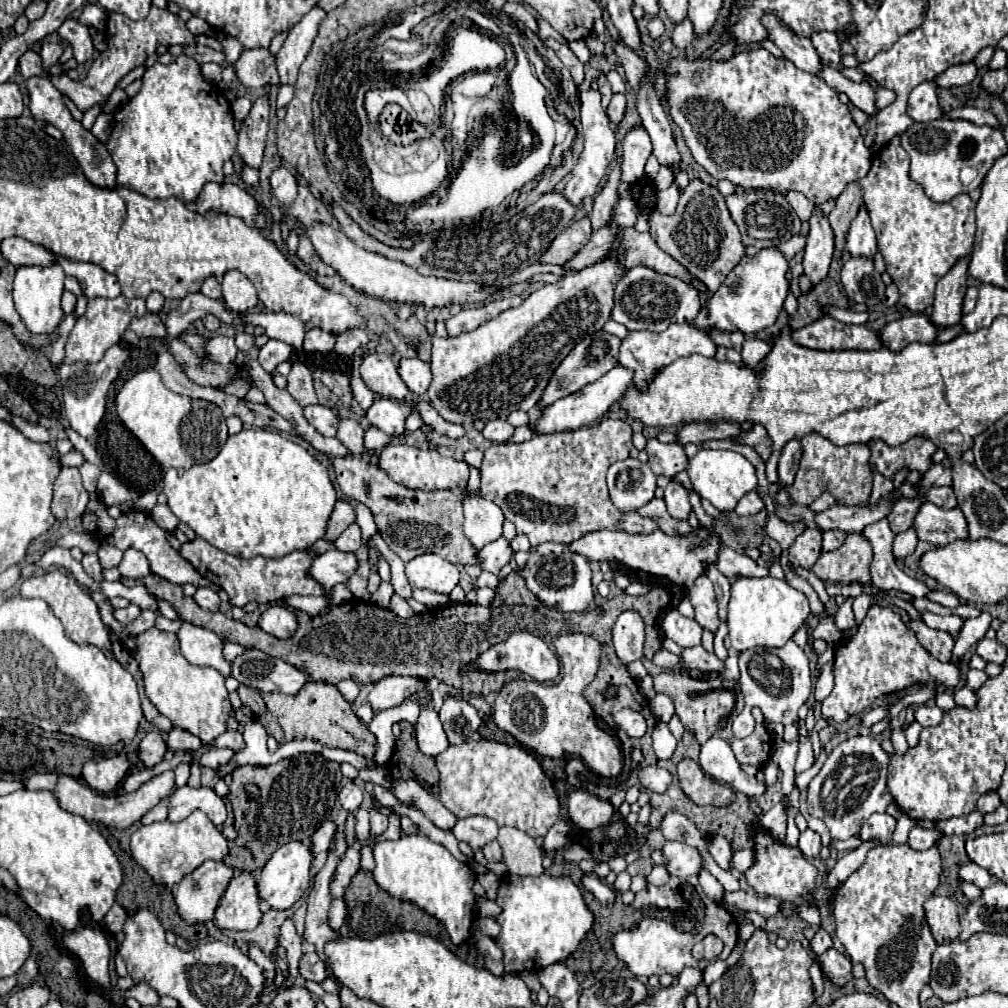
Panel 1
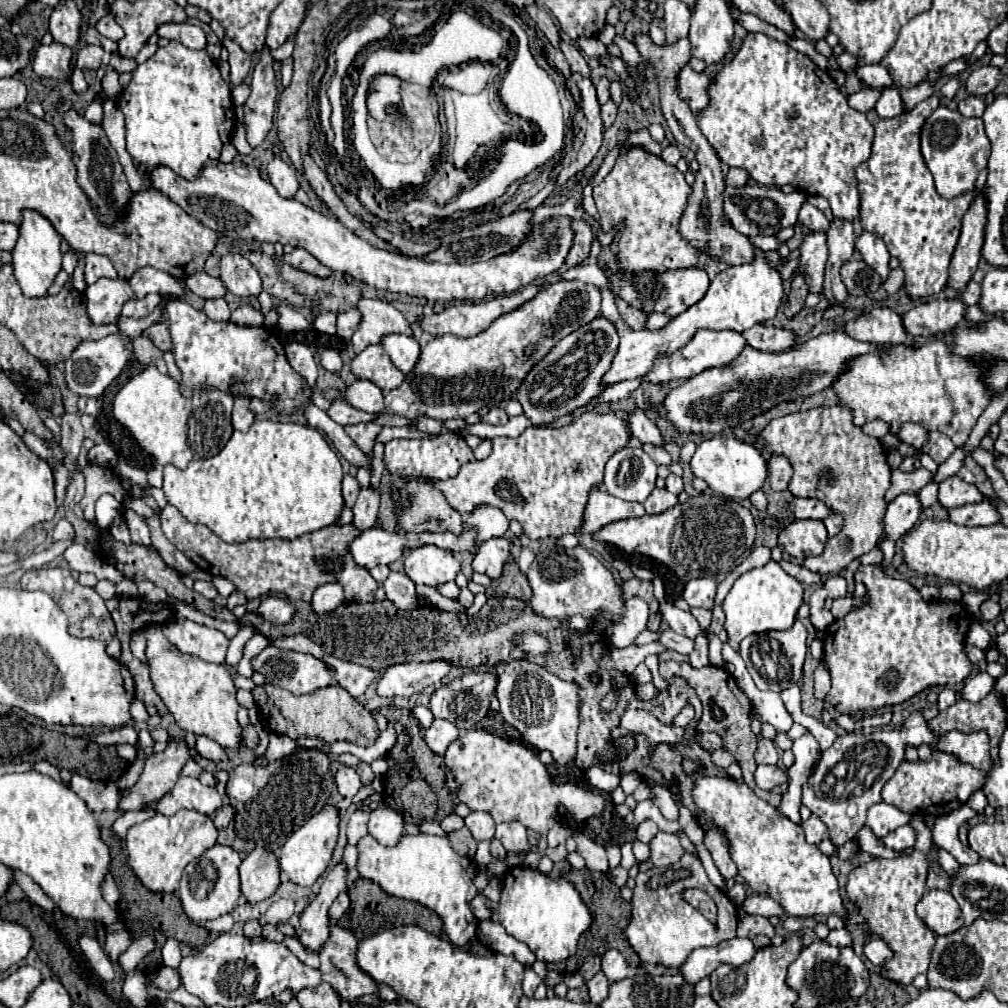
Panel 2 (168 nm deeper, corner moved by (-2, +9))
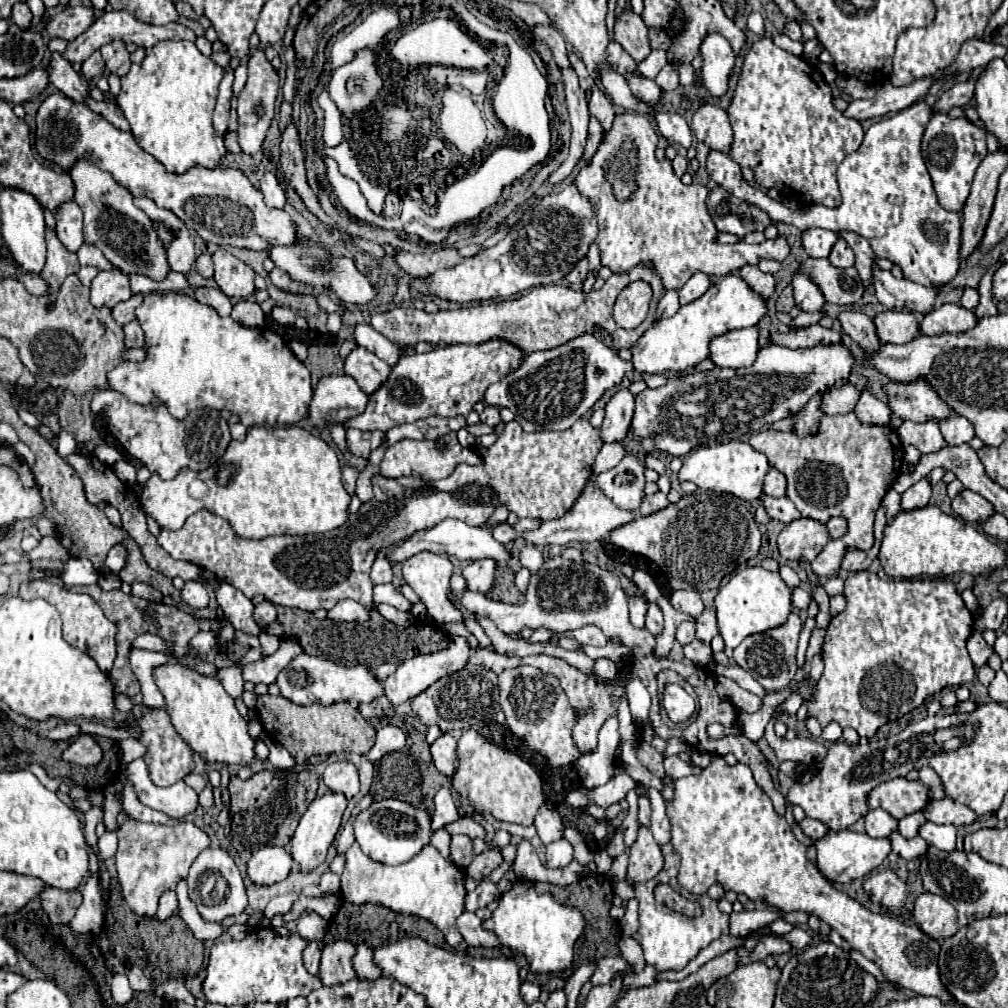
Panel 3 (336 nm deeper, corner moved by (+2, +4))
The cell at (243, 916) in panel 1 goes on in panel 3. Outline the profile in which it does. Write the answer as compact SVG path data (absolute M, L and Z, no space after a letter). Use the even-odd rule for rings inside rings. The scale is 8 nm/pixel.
M264 846L248 860L248 878L254 884L266 886L282 882L292 870L292 856L284 846Z

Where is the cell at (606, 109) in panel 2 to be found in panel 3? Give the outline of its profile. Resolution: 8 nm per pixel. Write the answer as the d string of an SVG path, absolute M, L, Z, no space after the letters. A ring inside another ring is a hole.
M592 116L590 118L590 124L588 124L588 142L586 142L586 150L582 154L582 160L590 160L594 156L600 140L602 140L602 134L604 134L604 130L602 130L600 122Z

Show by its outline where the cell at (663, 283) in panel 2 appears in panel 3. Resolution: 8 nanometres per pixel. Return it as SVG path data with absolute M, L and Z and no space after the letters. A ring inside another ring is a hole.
M696 272L682 288L680 288L680 304L690 304L696 298L700 298L708 288L710 288L712 280L710 276L706 276L704 272Z

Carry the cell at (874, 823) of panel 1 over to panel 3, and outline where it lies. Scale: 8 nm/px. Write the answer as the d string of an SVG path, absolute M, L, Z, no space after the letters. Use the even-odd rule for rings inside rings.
M882 808L876 810L868 810L868 814L864 816L864 826L866 826L866 834L872 838L886 838L890 836L890 832L896 830L898 820L894 820L888 812L884 812Z

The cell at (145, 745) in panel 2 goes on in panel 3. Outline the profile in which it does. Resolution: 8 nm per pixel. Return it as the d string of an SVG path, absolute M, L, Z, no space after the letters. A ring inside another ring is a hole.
M144 758L124 764L124 772L138 800L152 810L160 810L172 818L184 818L198 806L198 794L184 780L178 780L172 786L156 786L150 780Z

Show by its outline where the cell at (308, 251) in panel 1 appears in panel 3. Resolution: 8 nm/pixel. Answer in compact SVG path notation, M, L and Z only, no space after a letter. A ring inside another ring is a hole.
M274 268L270 272L270 280L278 290L284 290L284 292L294 292L294 294L312 294L314 292L312 286L290 280L290 276L286 276L286 272L282 272L280 268Z

